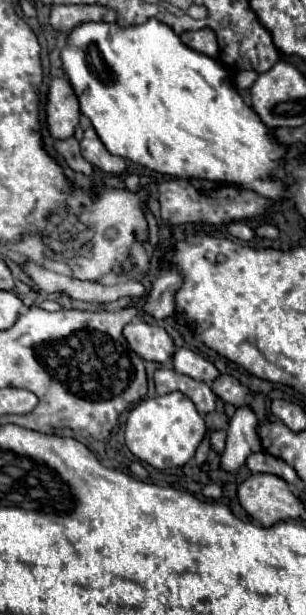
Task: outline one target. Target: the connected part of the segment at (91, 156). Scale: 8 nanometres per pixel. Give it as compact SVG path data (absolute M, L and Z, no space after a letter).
M93 127L85 129L85 137L81 139L81 153L91 165L95 165L107 173L123 173L127 167L125 159L115 157L105 149L105 145L101 143L101 139Z

